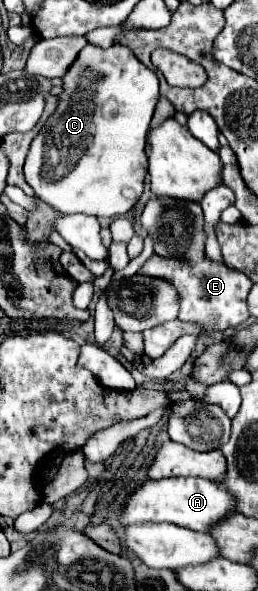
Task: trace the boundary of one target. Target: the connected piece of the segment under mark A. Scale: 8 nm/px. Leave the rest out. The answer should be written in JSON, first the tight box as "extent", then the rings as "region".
{"extent":[118,477,234,531],"region":[[[164,477],[164,479],[148,479],[144,483],[140,483],[124,501],[122,505],[122,515],[118,517],[118,521],[122,525],[130,525],[130,523],[146,523],[146,521],[154,521],[154,523],[174,523],[192,531],[208,531],[212,527],[212,523],[216,523],[218,519],[226,517],[226,513],[234,513],[234,497],[220,487],[214,481],[208,479],[200,479],[200,477]]]}

